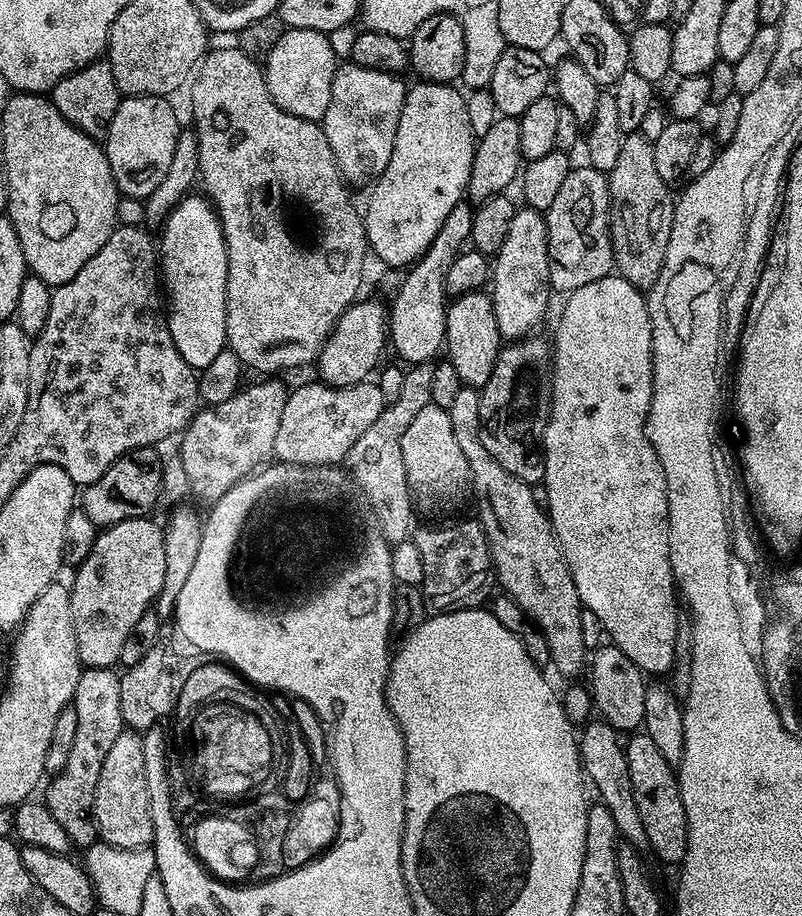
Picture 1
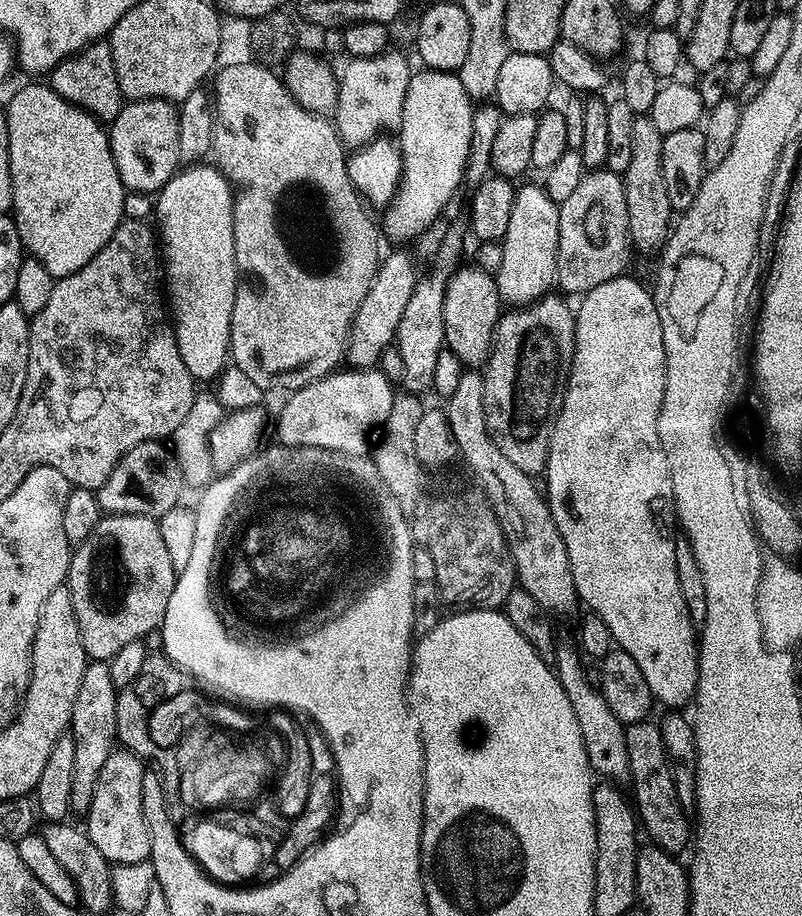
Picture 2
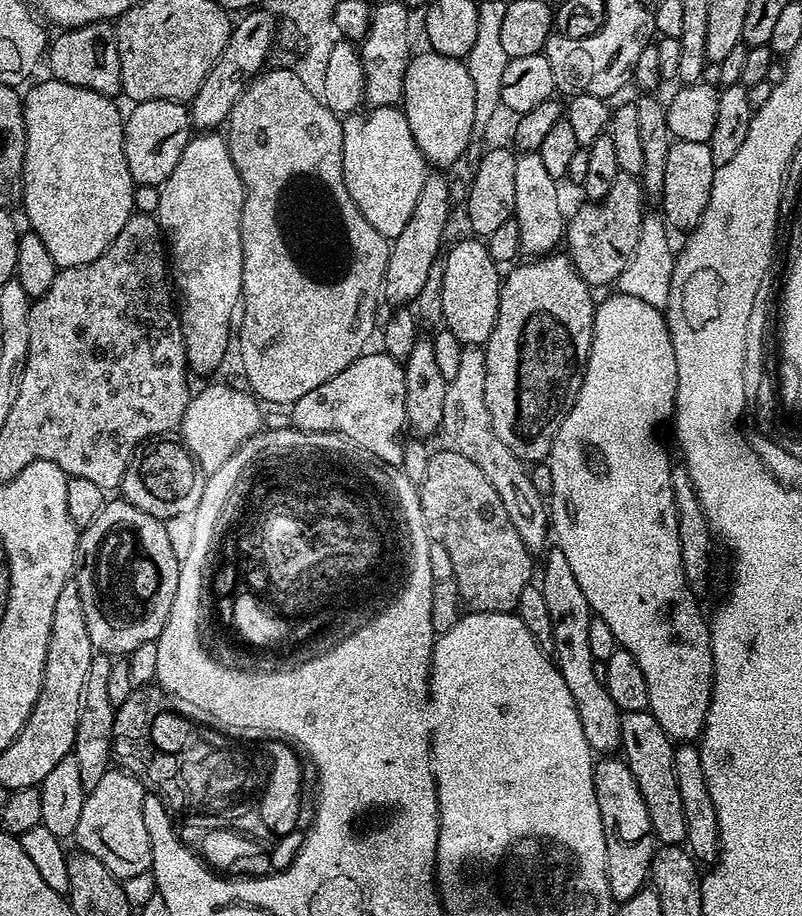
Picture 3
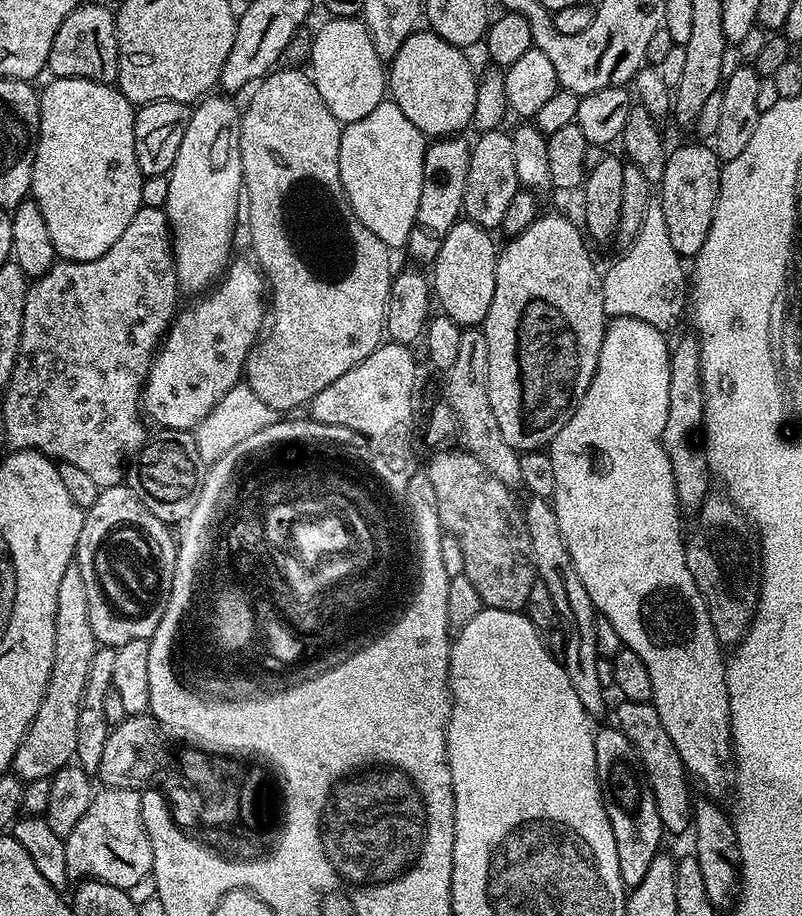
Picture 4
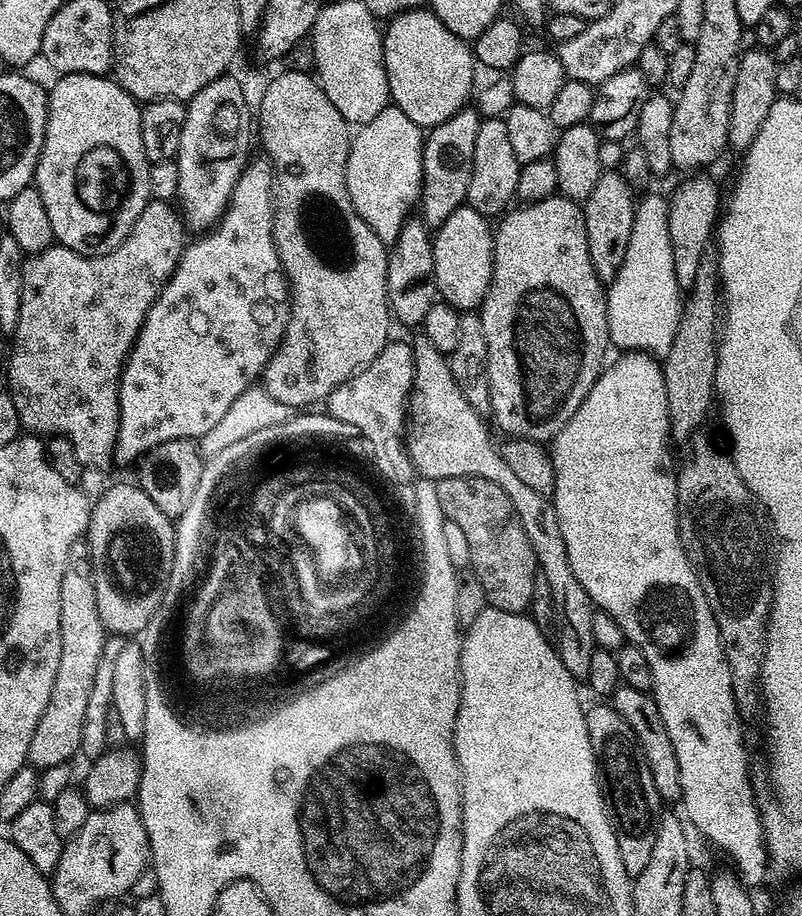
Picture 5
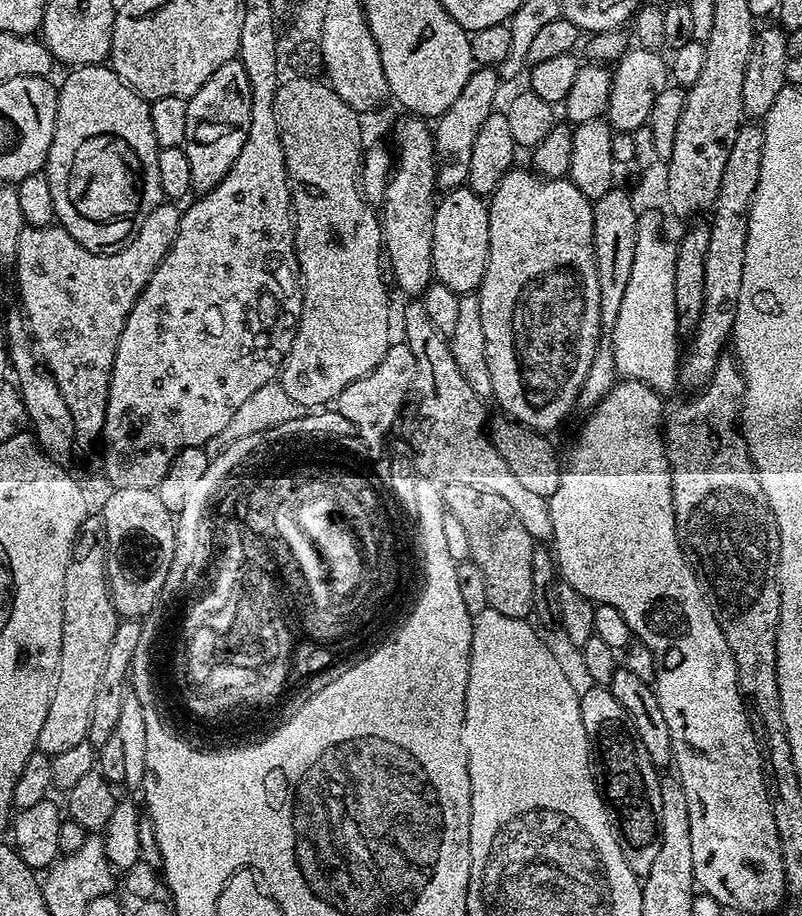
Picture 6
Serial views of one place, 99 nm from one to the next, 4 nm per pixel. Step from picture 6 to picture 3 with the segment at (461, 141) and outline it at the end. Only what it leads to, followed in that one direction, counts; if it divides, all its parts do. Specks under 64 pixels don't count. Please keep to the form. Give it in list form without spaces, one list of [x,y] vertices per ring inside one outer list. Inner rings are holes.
[[[432,170],[427,173],[409,222],[396,239],[391,241],[382,296],[385,301],[389,300],[392,306],[407,305],[412,302],[408,300],[414,299],[427,286],[428,279],[432,276],[432,267],[435,264],[437,267],[438,257],[445,247],[444,227],[447,226],[448,215],[452,212],[452,188],[440,172],[443,171]]]

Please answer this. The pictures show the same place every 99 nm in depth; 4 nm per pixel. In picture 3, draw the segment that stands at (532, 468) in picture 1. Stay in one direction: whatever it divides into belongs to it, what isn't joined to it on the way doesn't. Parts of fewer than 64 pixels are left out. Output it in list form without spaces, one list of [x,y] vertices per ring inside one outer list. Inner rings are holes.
[[[549,254],[525,261],[509,267],[500,286],[498,318],[484,348],[486,410],[490,410],[494,434],[502,438],[505,446],[510,446],[519,460],[540,462],[552,451],[564,415],[571,410],[582,386],[584,367],[592,349],[596,304],[592,300],[593,289],[579,276],[569,255]]]

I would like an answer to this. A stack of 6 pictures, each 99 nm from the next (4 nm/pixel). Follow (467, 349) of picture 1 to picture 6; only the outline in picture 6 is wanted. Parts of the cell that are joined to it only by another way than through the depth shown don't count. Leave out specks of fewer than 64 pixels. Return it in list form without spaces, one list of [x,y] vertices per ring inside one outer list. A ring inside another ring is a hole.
[[[453,188],[443,193],[434,214],[434,250],[432,251],[432,275],[450,290],[472,294],[484,281],[488,265],[488,204],[485,197],[471,188]]]

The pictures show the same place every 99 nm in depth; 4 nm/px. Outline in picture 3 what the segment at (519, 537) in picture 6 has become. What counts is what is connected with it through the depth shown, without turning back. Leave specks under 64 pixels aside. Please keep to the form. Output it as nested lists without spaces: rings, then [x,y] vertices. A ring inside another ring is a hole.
[[[451,450],[433,451],[419,481],[420,505],[433,544],[441,544],[450,553],[454,565],[452,579],[456,581],[461,601],[472,603],[481,612],[515,613],[522,590],[533,583],[533,553],[518,538],[498,490],[490,486],[486,474]]]

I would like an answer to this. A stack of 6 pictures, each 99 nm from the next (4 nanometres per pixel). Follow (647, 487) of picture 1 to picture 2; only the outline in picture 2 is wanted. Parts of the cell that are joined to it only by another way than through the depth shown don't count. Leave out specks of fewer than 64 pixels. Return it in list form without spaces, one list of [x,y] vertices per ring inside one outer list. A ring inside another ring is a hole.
[[[623,274],[602,285],[595,286],[585,292],[582,296],[580,308],[575,309],[574,315],[576,318],[576,345],[574,346],[574,358],[572,359],[572,369],[570,370],[570,378],[568,383],[564,385],[564,401],[560,407],[560,413],[556,419],[556,425],[552,431],[550,438],[550,446],[548,447],[548,466],[546,469],[546,477],[549,484],[549,496],[547,498],[548,509],[552,511],[554,522],[558,526],[558,534],[562,534],[562,542],[566,542],[566,554],[570,562],[570,574],[574,578],[574,586],[576,587],[576,595],[579,603],[585,609],[594,614],[598,614],[598,618],[602,618],[602,622],[606,622],[606,627],[610,629],[615,647],[619,651],[630,654],[630,658],[634,658],[634,662],[638,662],[638,667],[642,669],[642,674],[646,678],[646,683],[650,686],[650,694],[653,701],[657,705],[665,704],[665,709],[680,710],[683,709],[683,704],[693,699],[696,694],[696,683],[700,677],[700,645],[698,643],[698,628],[692,624],[690,614],[686,610],[686,598],[682,598],[682,586],[678,582],[678,569],[674,567],[674,550],[676,549],[676,542],[678,539],[678,521],[676,518],[676,505],[672,498],[672,475],[670,474],[670,466],[666,462],[666,454],[660,445],[658,438],[658,414],[662,410],[662,402],[666,394],[666,346],[662,342],[662,318],[658,318],[658,306],[656,305],[656,297],[651,291],[648,292],[635,280],[631,274]]]

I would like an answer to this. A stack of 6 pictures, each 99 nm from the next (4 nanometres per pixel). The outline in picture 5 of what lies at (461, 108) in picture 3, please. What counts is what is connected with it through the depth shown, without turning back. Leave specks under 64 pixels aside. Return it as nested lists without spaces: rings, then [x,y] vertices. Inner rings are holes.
[[[427,7],[410,8],[395,13],[383,29],[384,64],[388,75],[391,103],[405,112],[411,122],[430,130],[450,118],[469,103],[471,97],[471,66],[474,59],[469,41],[458,38],[442,26],[442,22]]]

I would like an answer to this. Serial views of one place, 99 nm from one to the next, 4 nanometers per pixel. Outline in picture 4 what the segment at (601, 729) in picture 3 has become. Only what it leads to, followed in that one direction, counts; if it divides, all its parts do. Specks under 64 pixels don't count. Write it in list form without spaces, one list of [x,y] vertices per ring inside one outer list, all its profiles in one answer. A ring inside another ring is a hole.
[[[532,496],[529,501],[529,504],[525,503],[522,508],[524,524],[530,534],[530,550],[536,575],[539,580],[546,582],[546,590],[550,590],[550,598],[554,598],[554,610],[559,627],[561,629],[564,627],[562,663],[570,678],[570,686],[574,686],[574,694],[578,694],[578,702],[582,702],[589,716],[599,718],[604,712],[606,690],[597,675],[600,657],[596,654],[594,622],[598,613],[590,602],[590,594],[586,594],[586,586],[582,586],[582,578],[578,578],[578,570],[574,570],[570,550],[566,550],[562,530],[558,530],[558,514],[555,508],[543,496]]]

